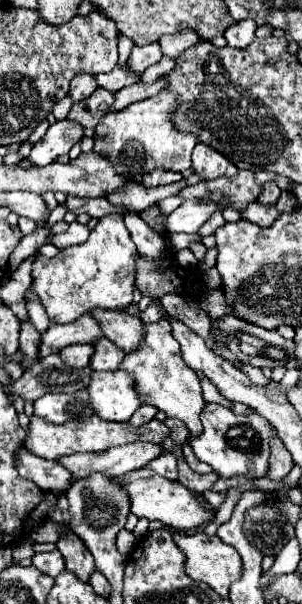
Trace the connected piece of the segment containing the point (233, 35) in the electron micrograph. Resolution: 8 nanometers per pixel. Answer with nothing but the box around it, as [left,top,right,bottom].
[223,19,257,49]

